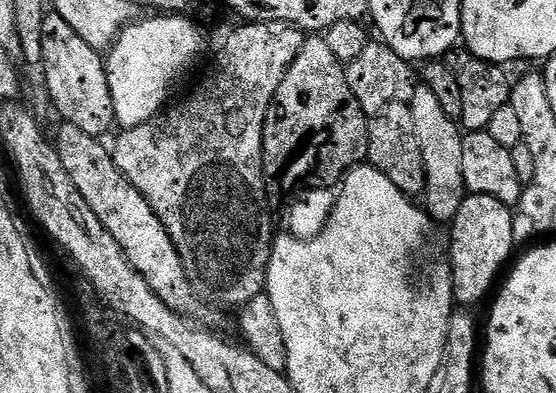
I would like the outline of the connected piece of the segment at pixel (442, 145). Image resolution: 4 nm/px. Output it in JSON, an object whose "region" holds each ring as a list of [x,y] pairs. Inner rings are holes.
{"region":[[[417,86],[411,92],[411,107],[415,118],[415,134],[419,138],[419,146],[423,154],[425,167],[425,191],[423,208],[434,221],[451,222],[457,217],[459,206],[466,198],[467,189],[463,178],[463,139],[462,129],[458,121],[439,106],[435,94],[424,86]],[[437,219],[437,220],[436,220]]]}

